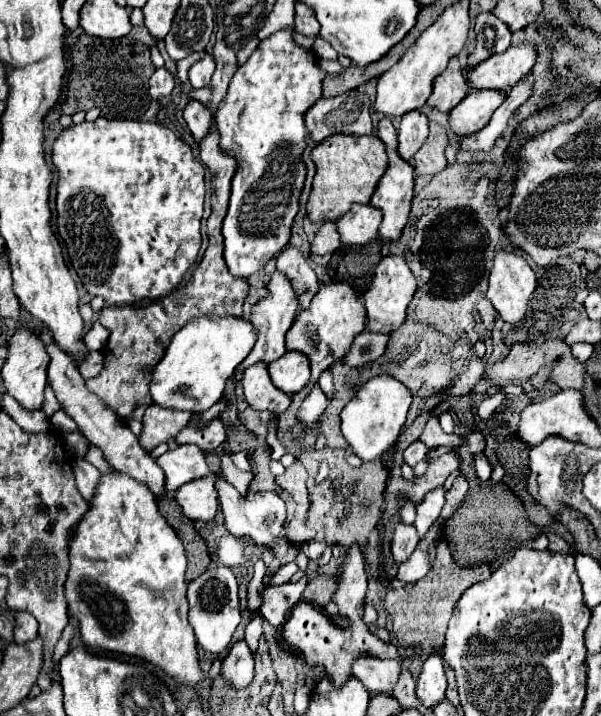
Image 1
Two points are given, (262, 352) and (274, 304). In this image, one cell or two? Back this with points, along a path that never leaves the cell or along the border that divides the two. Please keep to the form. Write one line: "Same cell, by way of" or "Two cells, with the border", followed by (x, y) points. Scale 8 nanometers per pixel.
Same cell, by way of (263, 321)

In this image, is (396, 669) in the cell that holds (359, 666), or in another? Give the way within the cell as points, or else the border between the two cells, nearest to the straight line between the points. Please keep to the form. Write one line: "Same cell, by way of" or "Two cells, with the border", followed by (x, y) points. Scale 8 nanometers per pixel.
Same cell, by way of (376, 664)

